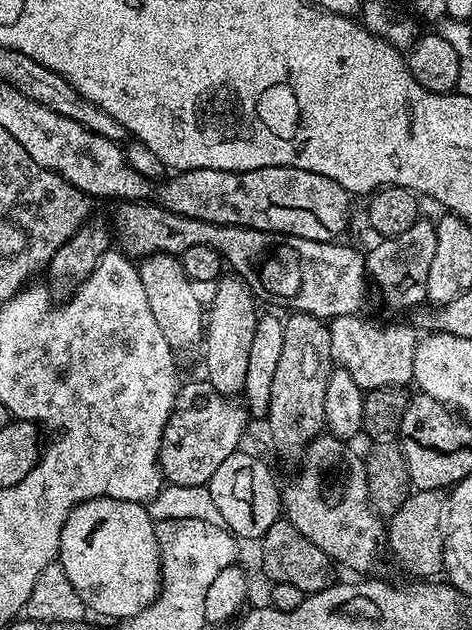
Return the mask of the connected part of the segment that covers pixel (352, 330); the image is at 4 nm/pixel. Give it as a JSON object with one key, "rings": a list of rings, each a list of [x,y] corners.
{"rings":[[[347,314],[331,319],[330,348],[332,361],[339,369],[350,372],[361,390],[367,392],[383,386],[403,387],[411,383],[418,334],[411,325],[379,326],[360,314]]]}

